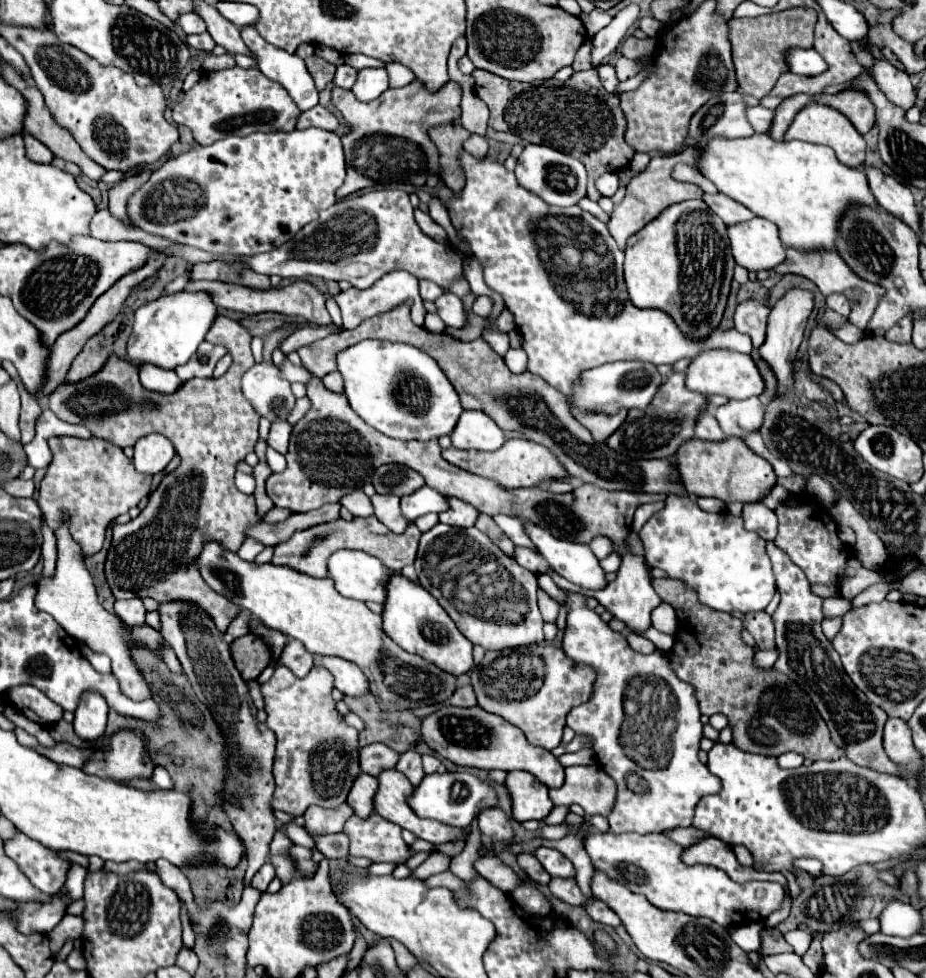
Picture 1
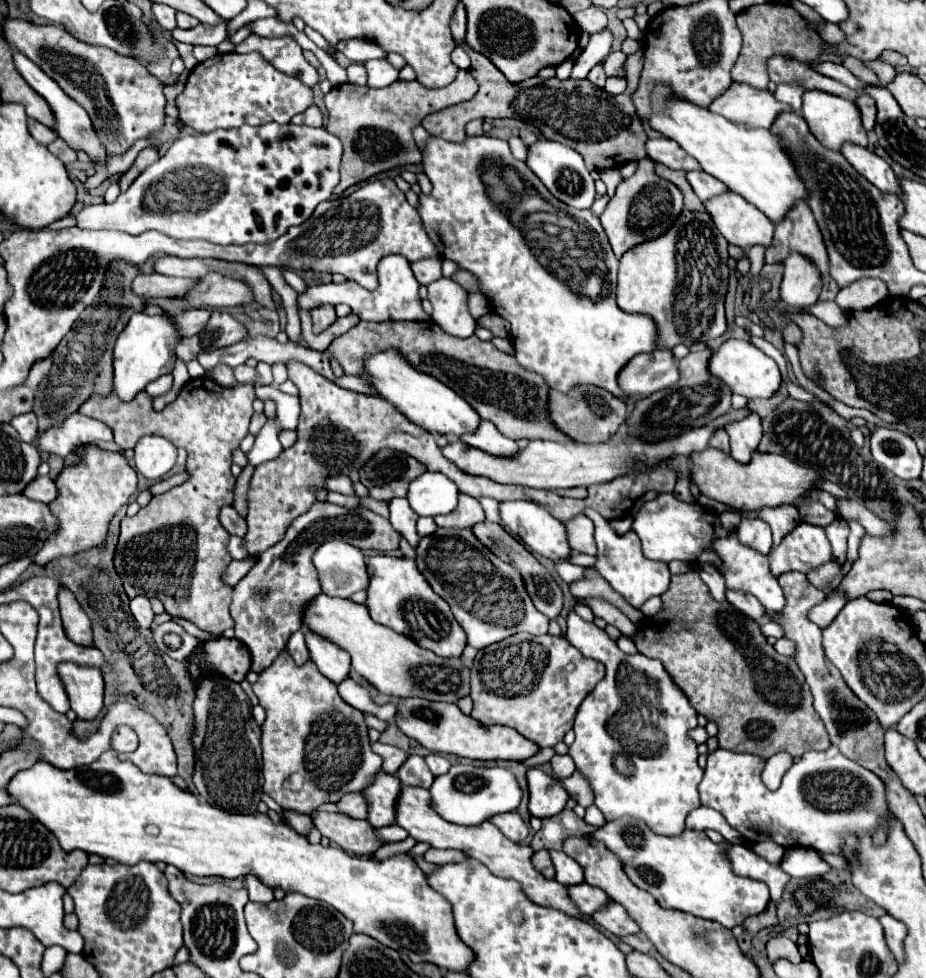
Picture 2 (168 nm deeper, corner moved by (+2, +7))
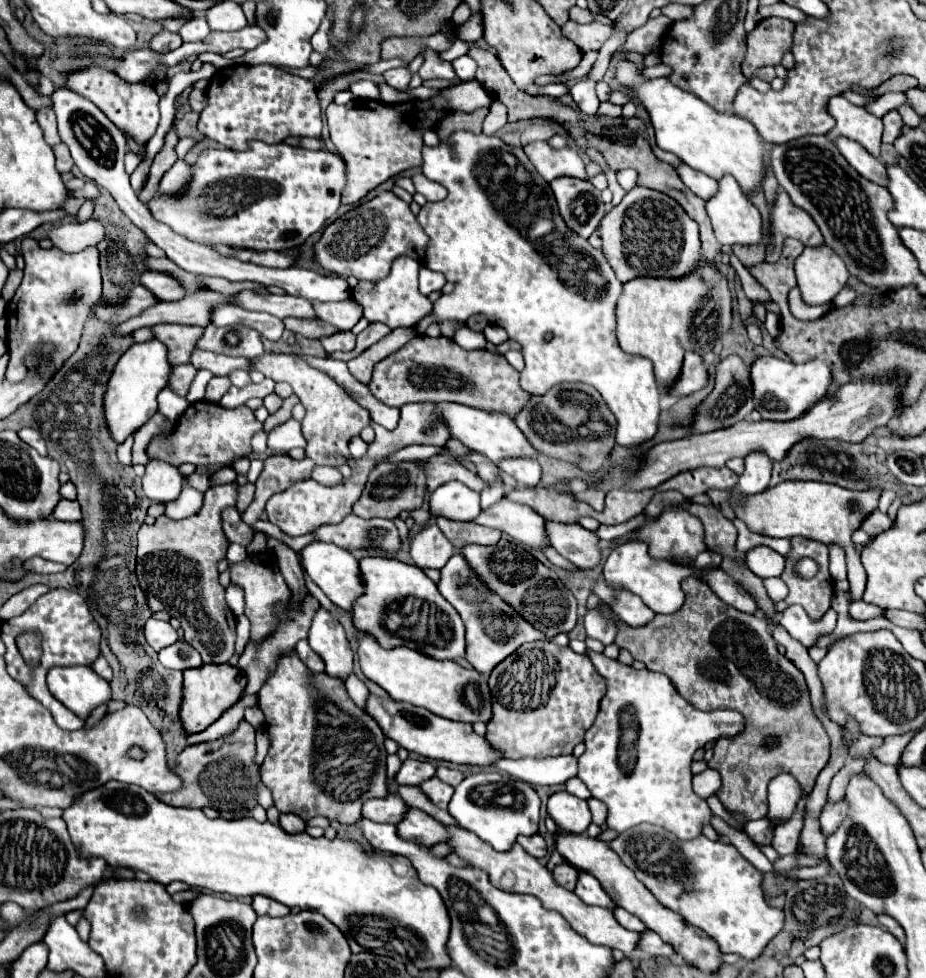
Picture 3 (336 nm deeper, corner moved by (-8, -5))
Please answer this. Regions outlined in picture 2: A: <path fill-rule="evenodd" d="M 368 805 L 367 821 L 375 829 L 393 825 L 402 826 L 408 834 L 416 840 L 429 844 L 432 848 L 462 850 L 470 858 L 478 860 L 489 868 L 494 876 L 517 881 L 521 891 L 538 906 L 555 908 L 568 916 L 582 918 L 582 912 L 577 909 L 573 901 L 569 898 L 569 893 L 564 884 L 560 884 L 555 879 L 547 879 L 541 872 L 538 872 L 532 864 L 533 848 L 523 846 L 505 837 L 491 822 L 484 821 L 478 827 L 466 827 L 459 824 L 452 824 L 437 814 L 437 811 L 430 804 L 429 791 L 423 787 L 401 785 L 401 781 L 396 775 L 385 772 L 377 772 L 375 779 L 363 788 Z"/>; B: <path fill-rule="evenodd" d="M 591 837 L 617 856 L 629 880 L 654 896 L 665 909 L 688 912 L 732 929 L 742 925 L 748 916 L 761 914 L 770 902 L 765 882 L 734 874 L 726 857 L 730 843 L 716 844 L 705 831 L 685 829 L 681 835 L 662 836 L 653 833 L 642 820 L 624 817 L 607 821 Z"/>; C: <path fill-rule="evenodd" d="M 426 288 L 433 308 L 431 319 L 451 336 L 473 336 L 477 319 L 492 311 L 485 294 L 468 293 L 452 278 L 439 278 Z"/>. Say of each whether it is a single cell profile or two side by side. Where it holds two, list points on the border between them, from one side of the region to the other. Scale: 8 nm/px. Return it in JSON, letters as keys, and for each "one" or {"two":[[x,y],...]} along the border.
{"A":{"two":[[402,785],[394,804],[394,819],[396,822]]},"B":"one","C":{"two":[[469,293],[466,301],[468,312],[476,320]]}}

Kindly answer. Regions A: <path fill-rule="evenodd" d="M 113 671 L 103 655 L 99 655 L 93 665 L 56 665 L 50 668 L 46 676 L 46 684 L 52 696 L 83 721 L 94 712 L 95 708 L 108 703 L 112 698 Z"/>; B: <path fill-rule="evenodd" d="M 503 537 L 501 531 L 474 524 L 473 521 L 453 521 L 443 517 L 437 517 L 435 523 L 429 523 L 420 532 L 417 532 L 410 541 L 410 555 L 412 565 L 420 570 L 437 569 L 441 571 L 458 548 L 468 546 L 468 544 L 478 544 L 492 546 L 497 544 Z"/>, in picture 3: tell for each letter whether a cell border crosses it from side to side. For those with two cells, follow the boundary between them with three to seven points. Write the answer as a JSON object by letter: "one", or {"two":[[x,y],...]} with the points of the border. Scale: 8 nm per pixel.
{"A":{"two":[[90,665],[98,675],[110,684]]},"B":{"two":[[436,522],[439,530],[456,550]]}}

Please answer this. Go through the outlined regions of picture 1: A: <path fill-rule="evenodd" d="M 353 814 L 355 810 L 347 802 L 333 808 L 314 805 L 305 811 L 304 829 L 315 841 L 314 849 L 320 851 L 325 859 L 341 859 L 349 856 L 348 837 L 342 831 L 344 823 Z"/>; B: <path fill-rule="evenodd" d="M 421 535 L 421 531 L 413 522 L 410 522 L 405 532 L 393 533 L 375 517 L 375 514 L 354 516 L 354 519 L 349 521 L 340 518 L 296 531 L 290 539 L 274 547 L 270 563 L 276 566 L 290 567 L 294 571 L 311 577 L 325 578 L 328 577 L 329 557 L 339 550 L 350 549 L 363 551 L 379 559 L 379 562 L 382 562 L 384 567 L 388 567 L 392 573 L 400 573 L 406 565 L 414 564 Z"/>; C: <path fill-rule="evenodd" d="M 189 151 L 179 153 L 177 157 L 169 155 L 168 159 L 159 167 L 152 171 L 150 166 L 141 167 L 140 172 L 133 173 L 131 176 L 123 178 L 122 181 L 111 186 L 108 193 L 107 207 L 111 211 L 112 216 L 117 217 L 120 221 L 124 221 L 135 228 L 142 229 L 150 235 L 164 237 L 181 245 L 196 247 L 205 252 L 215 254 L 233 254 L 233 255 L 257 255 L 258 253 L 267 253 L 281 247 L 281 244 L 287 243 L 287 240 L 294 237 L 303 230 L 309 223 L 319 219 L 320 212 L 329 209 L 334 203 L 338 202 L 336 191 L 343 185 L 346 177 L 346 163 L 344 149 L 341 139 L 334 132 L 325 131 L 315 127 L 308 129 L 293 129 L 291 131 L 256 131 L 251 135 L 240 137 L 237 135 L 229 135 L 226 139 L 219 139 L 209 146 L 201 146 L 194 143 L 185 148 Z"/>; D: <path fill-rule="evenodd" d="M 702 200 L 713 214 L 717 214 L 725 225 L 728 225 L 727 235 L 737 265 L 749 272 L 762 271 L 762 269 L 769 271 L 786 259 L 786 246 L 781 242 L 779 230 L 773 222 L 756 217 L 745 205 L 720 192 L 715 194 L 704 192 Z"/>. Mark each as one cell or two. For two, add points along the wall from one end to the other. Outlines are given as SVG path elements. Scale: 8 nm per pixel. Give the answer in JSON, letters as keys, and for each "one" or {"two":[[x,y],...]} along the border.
{"A":{"two":[[341,832],[326,833],[311,834]]},"B":"one","C":{"two":[[152,171],[126,201],[125,213],[128,222]]},"D":{"two":[[755,217],[731,223],[728,226]]}}

